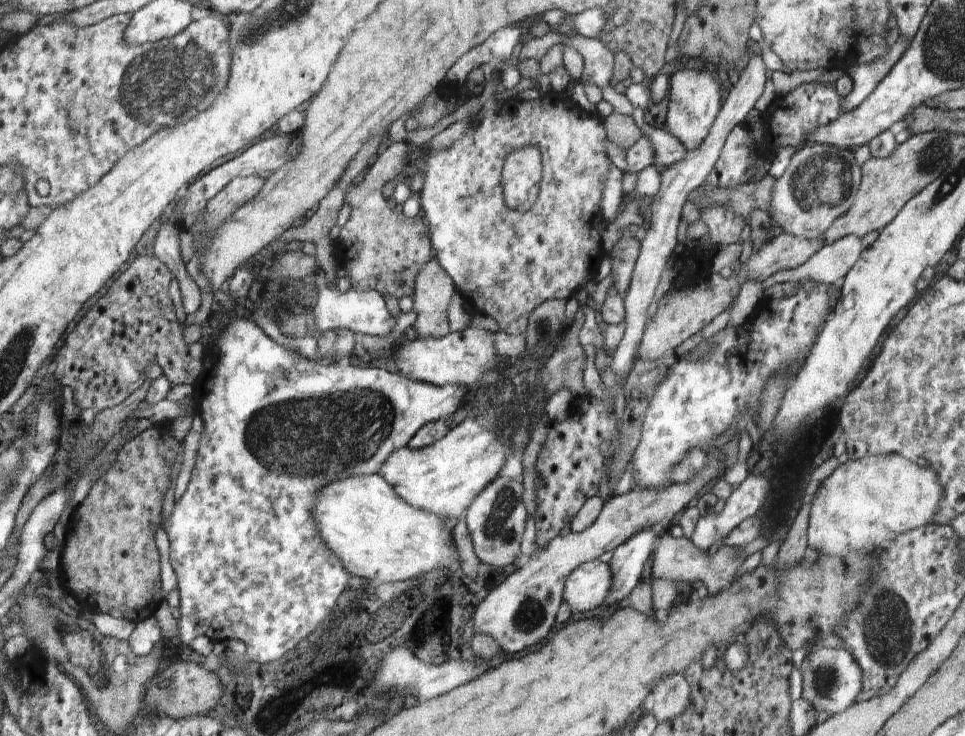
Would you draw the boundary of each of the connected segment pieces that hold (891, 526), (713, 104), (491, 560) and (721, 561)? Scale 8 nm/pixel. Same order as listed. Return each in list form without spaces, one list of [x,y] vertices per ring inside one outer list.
[[[897,453],[849,460],[822,482],[812,501],[807,546],[823,555],[845,556],[851,551],[875,549],[894,542],[904,532],[934,523],[934,514],[944,498],[942,494],[934,468],[906,460]]]
[[[684,68],[678,70],[670,78],[670,92],[668,92],[668,115],[666,126],[668,132],[676,136],[688,151],[697,150],[706,140],[710,126],[714,124],[716,116],[720,114],[722,83],[709,70]]]
[[[498,477],[484,490],[466,512],[466,524],[478,560],[500,570],[514,560],[514,554],[520,548],[520,538],[524,532],[526,508],[522,502],[522,479]]]
[[[666,533],[658,539],[654,560],[650,560],[650,562],[652,562],[652,578],[674,580],[690,585],[705,585],[706,590],[708,590],[707,596],[716,596],[730,586],[733,578],[736,578],[735,574],[739,567],[747,558],[748,556],[740,559],[736,546],[727,545],[723,545],[718,552],[710,556],[708,551],[696,548],[688,538],[671,537]]]

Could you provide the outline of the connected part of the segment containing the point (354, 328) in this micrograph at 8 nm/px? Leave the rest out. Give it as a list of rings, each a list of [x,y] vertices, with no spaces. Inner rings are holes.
[[[320,286],[319,290],[319,302],[311,308],[316,322],[316,338],[326,330],[338,330],[338,328],[350,330],[354,334],[360,332],[364,335],[380,336],[380,338],[388,338],[392,334],[397,320],[386,308],[383,296],[376,290],[358,292],[350,289],[348,292],[340,292],[336,287],[326,286]]]

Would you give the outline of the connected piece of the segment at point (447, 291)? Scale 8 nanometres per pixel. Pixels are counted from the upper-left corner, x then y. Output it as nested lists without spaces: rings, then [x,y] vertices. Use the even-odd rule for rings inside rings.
[[[435,258],[422,268],[417,276],[416,291],[413,297],[413,310],[417,314],[413,328],[417,332],[417,338],[422,338],[422,340],[442,339],[450,334],[447,310],[452,295],[457,291],[458,289],[454,285],[453,278],[445,272],[445,269],[442,268]]]

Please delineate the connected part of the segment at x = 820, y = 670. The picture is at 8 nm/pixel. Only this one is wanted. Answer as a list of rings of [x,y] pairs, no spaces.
[[[820,648],[808,653],[804,658],[800,673],[804,677],[803,698],[808,700],[818,712],[826,712],[828,716],[836,716],[850,708],[858,701],[862,692],[862,668],[844,648]]]

